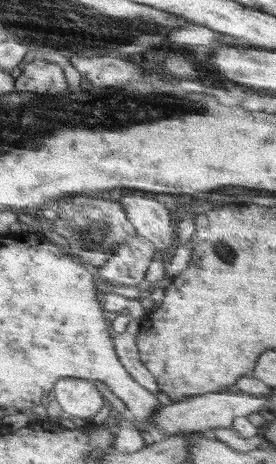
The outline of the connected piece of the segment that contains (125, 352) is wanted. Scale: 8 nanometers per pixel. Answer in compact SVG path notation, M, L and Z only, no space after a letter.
M132 318L128 330L122 334L118 333L115 337L115 346L117 347L121 361L132 374L132 377L157 395L159 392L162 392L162 388L160 388L156 376L152 374L141 360L139 336L142 325L143 320Z

